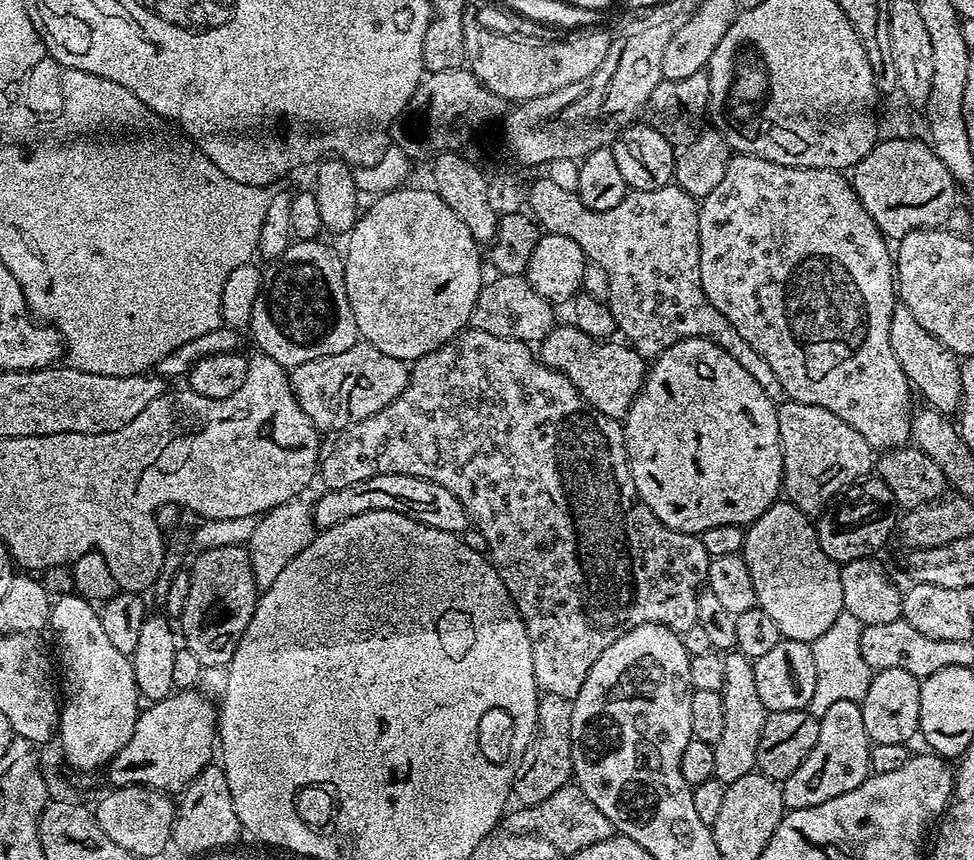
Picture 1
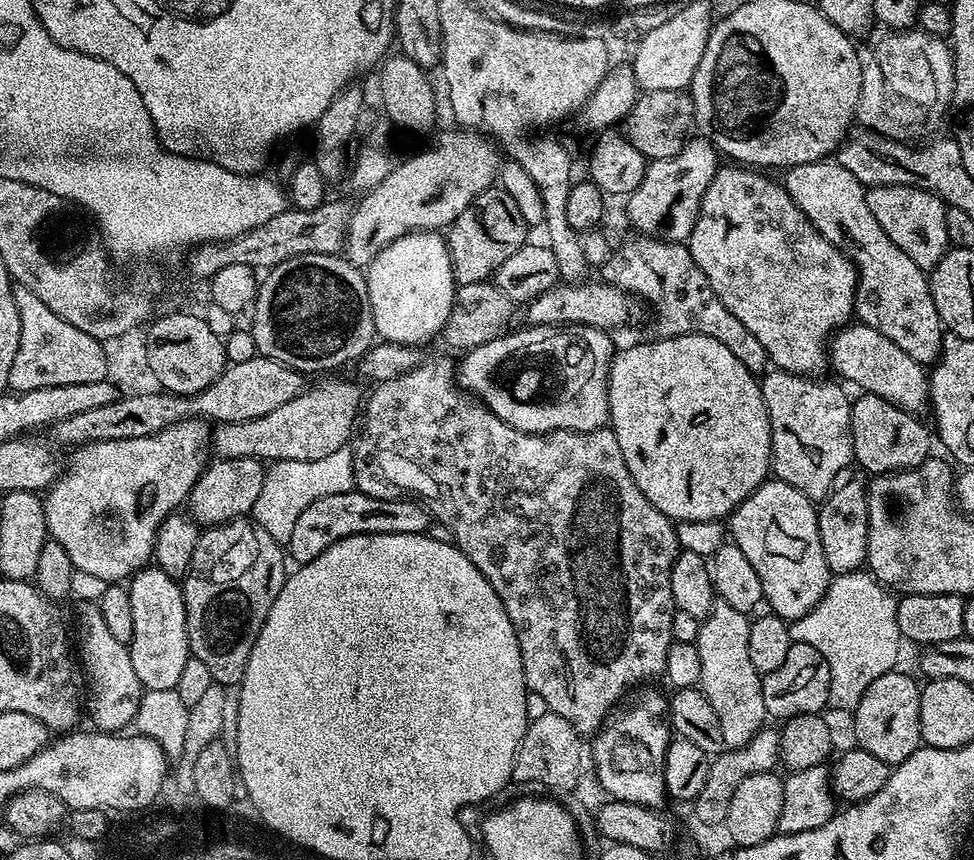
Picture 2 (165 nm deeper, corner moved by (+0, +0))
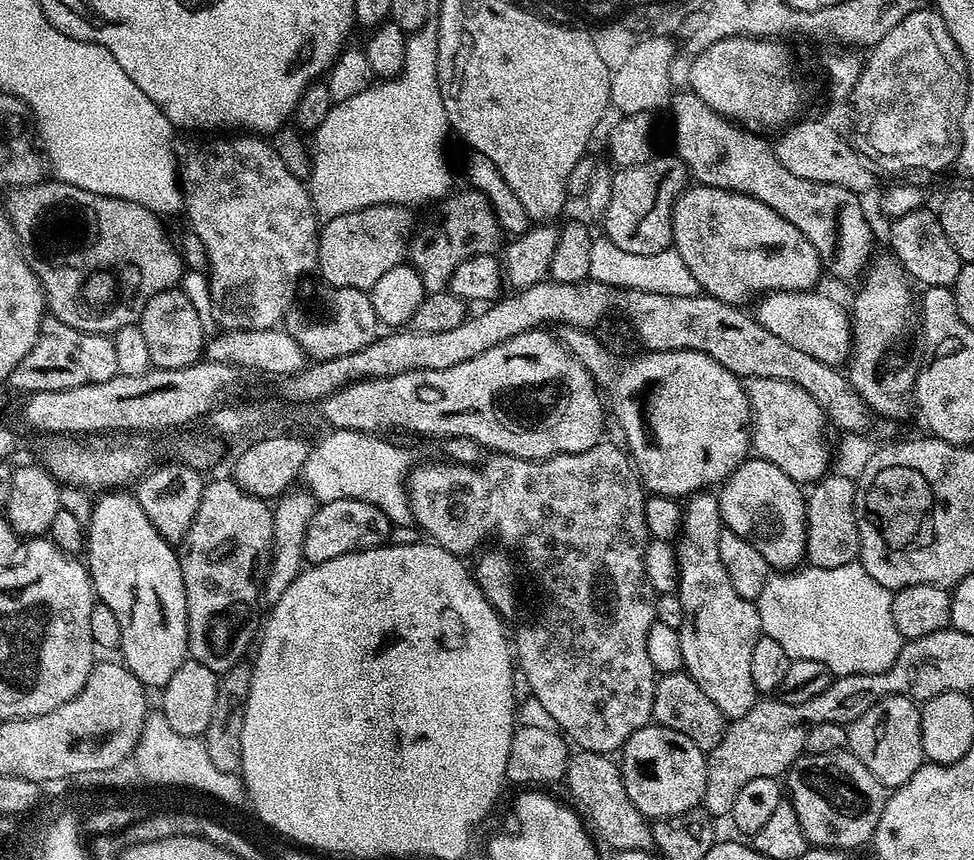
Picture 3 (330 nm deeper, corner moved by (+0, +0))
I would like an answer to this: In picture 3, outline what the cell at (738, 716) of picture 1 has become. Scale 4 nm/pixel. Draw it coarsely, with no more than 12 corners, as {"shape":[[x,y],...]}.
{"shape":[[719,495],[687,497],[683,671],[725,721],[758,699],[753,601],[730,586]]}

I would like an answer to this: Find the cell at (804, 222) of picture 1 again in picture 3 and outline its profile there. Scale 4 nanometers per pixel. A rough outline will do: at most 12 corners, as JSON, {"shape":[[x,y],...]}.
{"shape":[[705,184],[672,205],[671,247],[707,295],[744,306],[819,285],[798,226]]}

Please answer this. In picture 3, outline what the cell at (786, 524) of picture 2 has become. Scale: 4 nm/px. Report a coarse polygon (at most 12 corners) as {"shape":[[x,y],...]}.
{"shape":[[749,458],[719,485],[725,529],[796,570],[806,496]]}

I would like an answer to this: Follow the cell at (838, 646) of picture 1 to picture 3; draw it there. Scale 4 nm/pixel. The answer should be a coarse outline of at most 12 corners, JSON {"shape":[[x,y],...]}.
{"shape":[[858,562],[769,575],[760,630],[833,677],[884,672],[892,592]]}

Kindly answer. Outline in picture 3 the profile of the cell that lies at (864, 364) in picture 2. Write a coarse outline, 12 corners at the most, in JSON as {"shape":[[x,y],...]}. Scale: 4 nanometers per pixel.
{"shape":[[820,290],[766,292],[756,320],[790,346],[840,366],[849,309]]}

